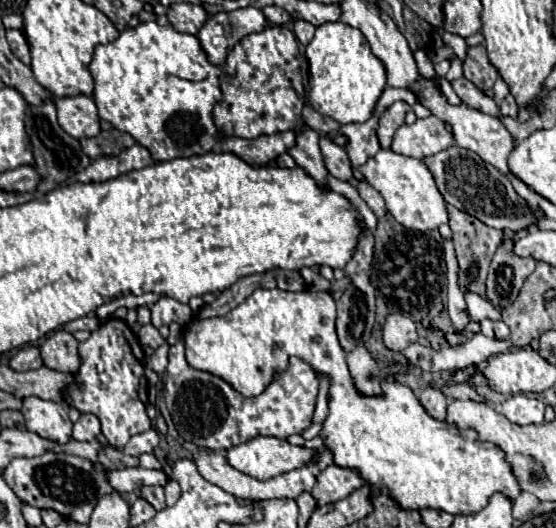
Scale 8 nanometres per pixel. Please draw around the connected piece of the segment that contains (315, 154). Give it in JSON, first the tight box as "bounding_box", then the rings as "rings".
{"bounding_box":[289,127,329,189],"rings":[[[297,127],[301,133],[297,135],[297,145],[289,149],[289,155],[295,159],[295,163],[317,181],[319,187],[329,189],[327,185],[327,167],[323,165],[323,155],[319,149],[319,133],[315,133],[309,127]]]}

